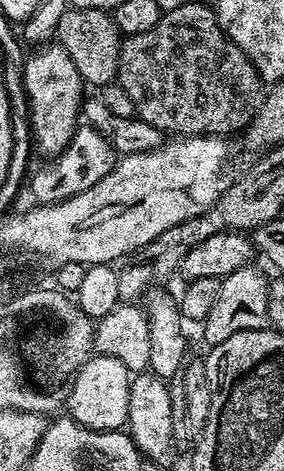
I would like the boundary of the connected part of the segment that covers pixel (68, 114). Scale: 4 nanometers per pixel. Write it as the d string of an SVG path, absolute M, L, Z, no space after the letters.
M48 42L32 51L35 52L23 63L23 88L27 94L27 113L31 121L33 147L38 154L40 151L41 154L47 155L43 157L54 157L62 153L73 137L76 127L80 126L85 84L81 73L77 73L77 65L73 65L69 53L59 42Z

